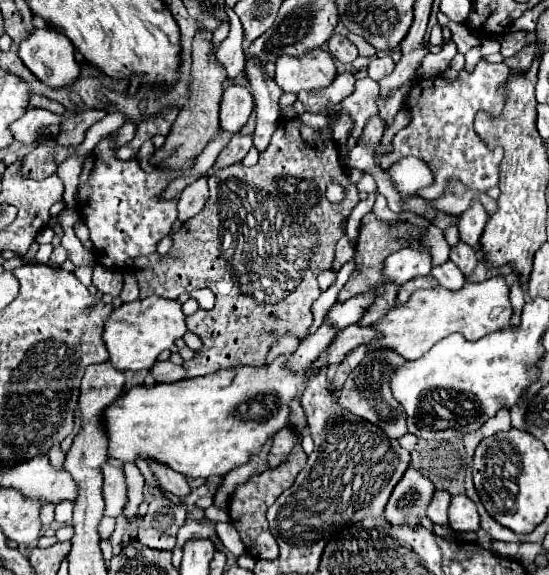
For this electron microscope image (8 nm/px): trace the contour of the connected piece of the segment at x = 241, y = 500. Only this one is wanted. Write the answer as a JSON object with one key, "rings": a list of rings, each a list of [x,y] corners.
{"rings":[[[297,444],[293,448],[293,452],[289,454],[289,458],[277,466],[277,468],[271,468],[259,476],[253,476],[249,482],[241,484],[235,492],[233,492],[233,500],[229,504],[229,514],[231,514],[231,524],[237,528],[237,532],[241,534],[241,540],[247,548],[247,552],[253,556],[253,558],[277,558],[279,556],[279,548],[277,548],[277,542],[273,538],[273,534],[269,532],[269,526],[267,526],[267,518],[265,518],[265,512],[267,508],[277,500],[277,496],[289,488],[295,480],[295,476],[303,470],[307,462],[307,454],[301,450],[301,446]]]}

